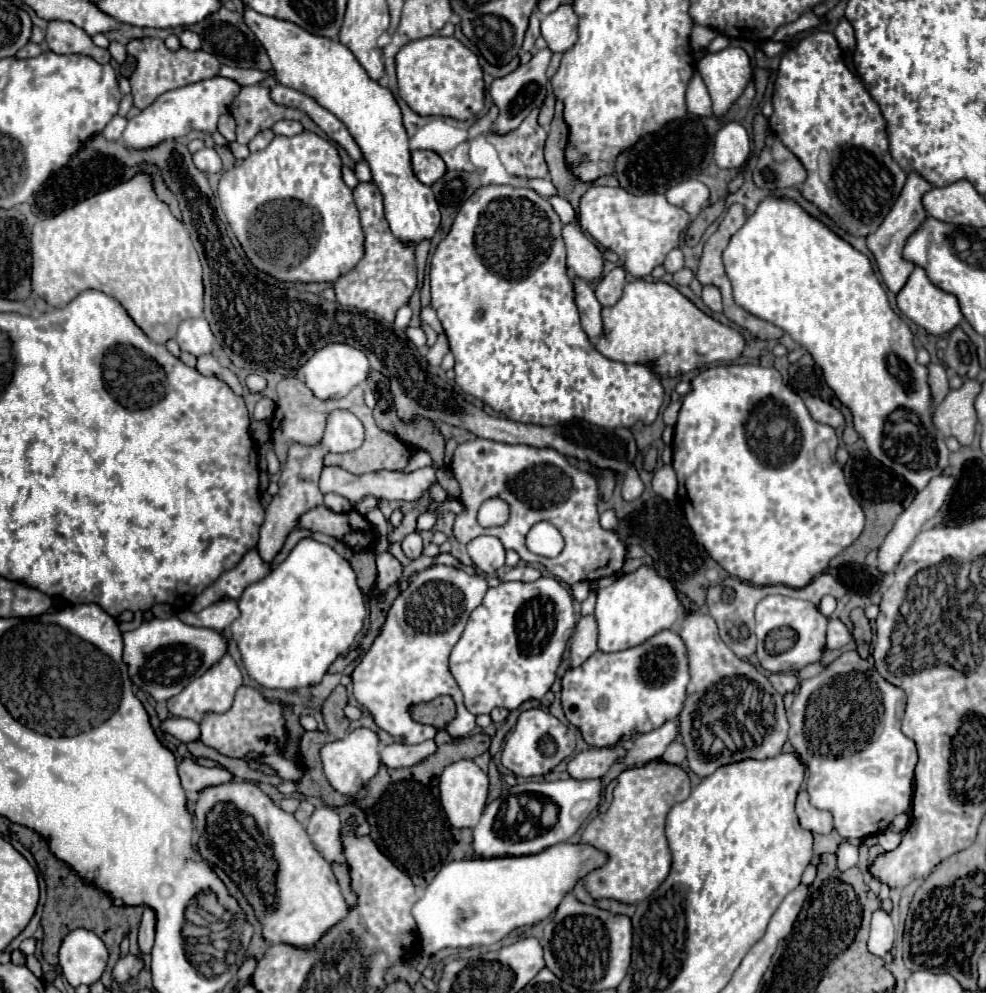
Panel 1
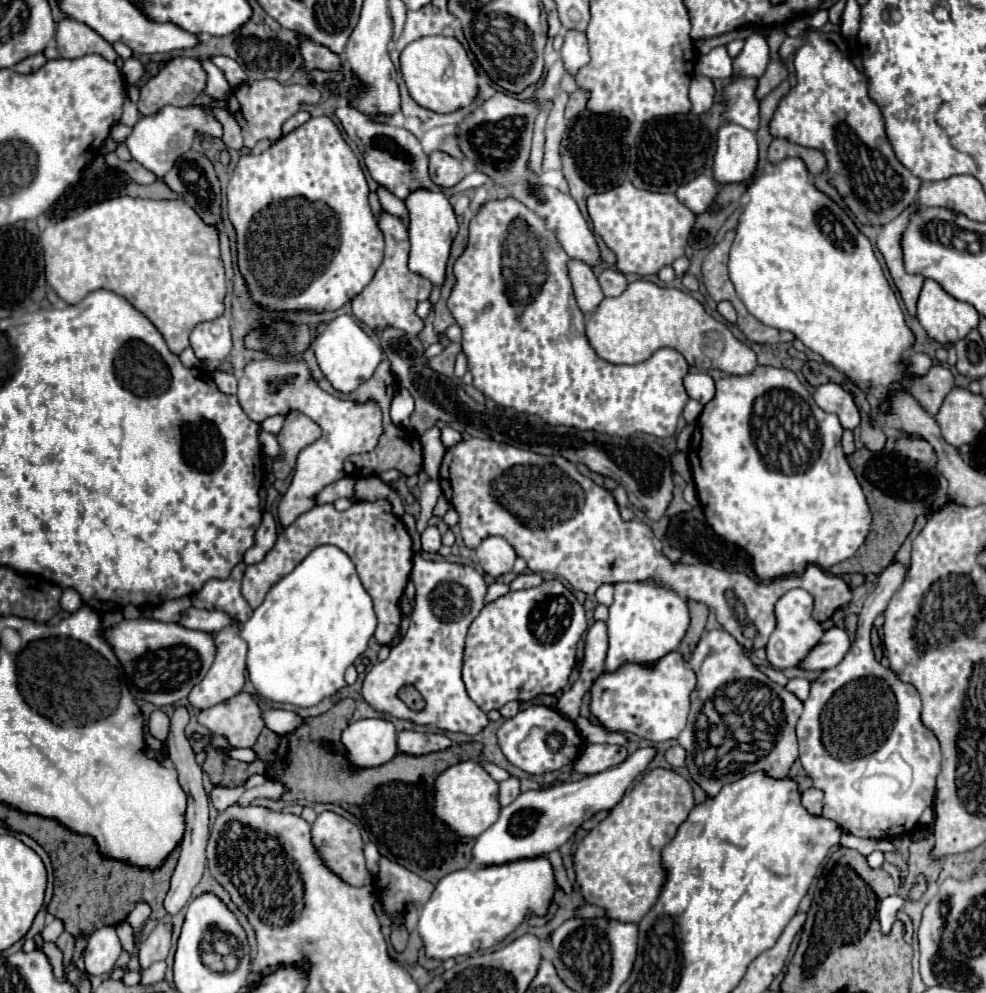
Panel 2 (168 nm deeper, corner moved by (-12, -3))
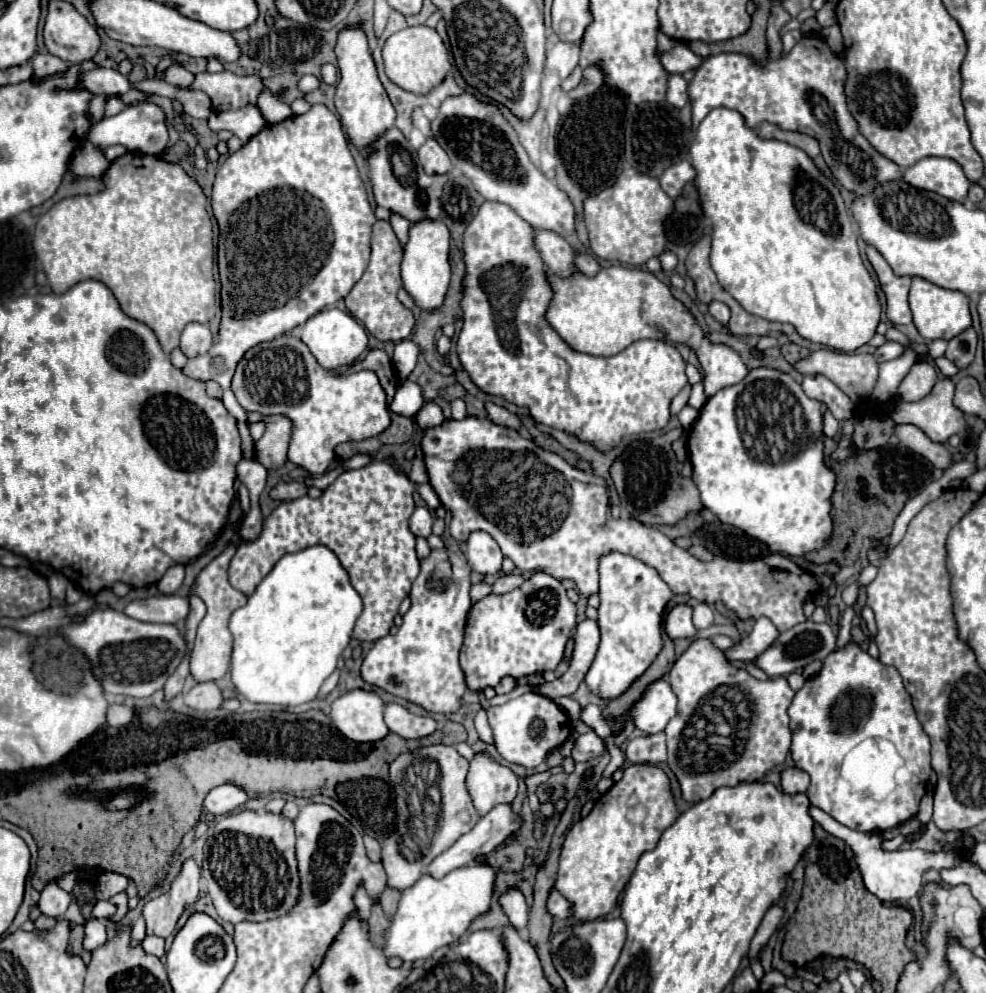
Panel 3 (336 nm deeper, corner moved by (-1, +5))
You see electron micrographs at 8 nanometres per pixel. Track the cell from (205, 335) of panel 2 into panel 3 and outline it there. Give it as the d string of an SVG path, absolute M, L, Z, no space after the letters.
M188 323L180 337L180 349L186 357L208 353L212 347L212 331L206 323Z

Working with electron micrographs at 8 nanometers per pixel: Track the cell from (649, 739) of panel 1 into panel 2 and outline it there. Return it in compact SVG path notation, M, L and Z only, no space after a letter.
M651 747L637 749L621 765L611 767L603 773L589 775L579 781L561 783L557 787L549 787L541 791L521 793L513 803L503 807L499 819L483 835L475 839L475 845L471 851L471 863L501 865L517 859L547 855L549 851L559 849L579 829L579 825L585 819L589 819L599 811L613 809L623 797L625 789L631 785L631 781L647 769L653 757L655 757L655 749Z

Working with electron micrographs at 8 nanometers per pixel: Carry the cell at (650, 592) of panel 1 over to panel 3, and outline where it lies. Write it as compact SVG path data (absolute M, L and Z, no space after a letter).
M612 553L600 557L600 647L586 675L586 685L600 697L614 699L638 679L662 649L662 617L672 591L656 571L638 559Z

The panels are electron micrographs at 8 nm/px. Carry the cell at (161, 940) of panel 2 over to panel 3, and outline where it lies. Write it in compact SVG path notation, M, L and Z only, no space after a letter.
M188 859L182 865L180 875L172 881L172 887L168 893L148 901L144 905L144 921L146 921L146 935L156 935L166 939L182 913L182 909L196 901L200 889L200 867Z

